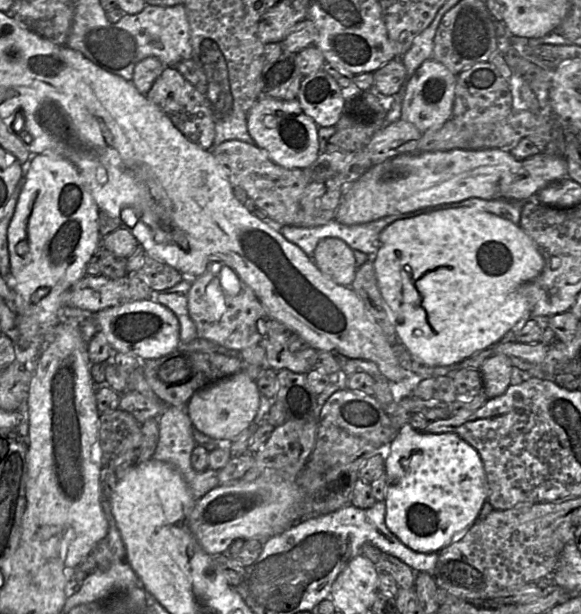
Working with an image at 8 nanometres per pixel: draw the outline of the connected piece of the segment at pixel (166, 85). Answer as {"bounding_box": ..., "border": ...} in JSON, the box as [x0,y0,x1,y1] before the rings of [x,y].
{"bounding_box":[146,67,215,152],"border":[[[166,67],[146,94],[190,141],[211,152],[215,138],[215,120],[203,96],[173,67]]]}

